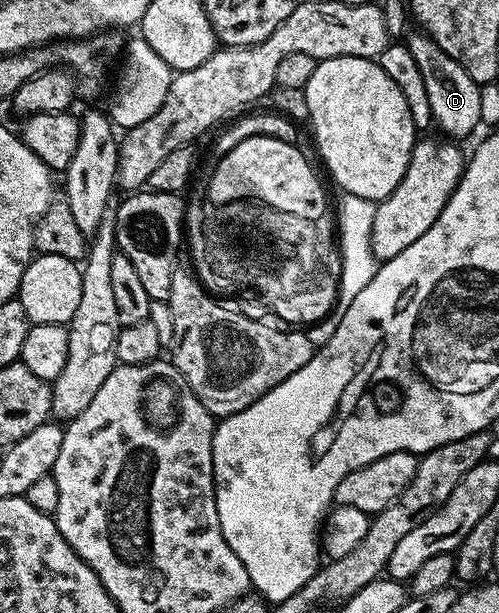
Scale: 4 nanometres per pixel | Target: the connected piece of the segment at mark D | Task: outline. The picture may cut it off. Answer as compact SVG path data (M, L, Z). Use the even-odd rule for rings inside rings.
M415 32L410 39L405 39L404 45L412 52L416 65L420 67L420 76L424 76L424 85L428 91L428 104L432 108L433 125L439 126L441 133L450 140L462 140L465 134L470 134L478 126L482 118L483 87L468 76L468 72L436 40L428 35Z

